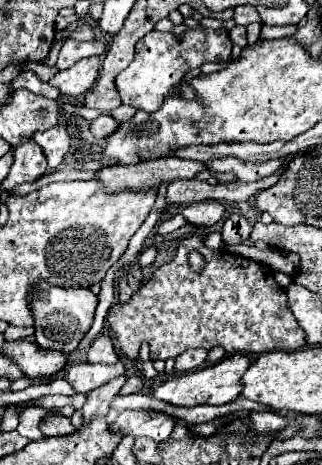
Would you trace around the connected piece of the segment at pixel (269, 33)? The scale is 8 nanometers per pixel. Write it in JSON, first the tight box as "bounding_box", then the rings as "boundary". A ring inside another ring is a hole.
{"bounding_box":[261,25,297,41],"boundary":[[[265,25],[263,29],[261,29],[261,41],[267,41],[267,39],[281,39],[281,37],[291,37],[291,35],[295,35],[297,33],[297,25],[289,25],[289,27],[269,27],[269,25]]]}

